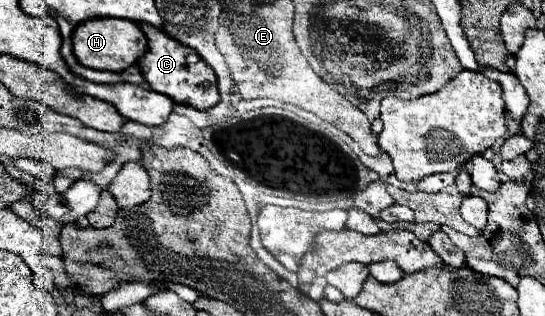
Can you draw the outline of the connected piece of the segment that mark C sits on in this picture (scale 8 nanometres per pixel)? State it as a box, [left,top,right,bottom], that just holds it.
[139,24,219,110]

